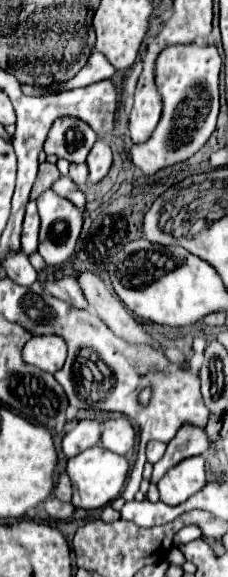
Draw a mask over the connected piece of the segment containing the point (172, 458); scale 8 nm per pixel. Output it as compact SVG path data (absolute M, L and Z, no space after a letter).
M182 426L178 430L178 434L168 442L168 450L162 456L162 460L158 460L154 464L154 472L152 472L152 484L158 484L160 478L178 462L192 458L192 456L200 456L208 450L210 442L204 434L204 430L194 428L194 426Z

